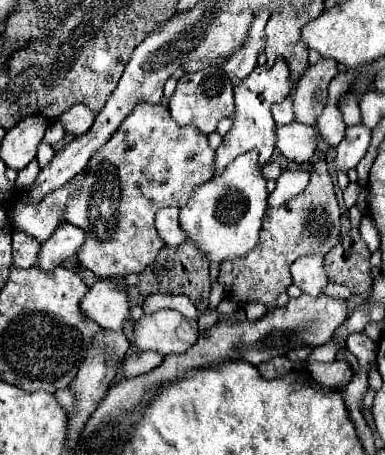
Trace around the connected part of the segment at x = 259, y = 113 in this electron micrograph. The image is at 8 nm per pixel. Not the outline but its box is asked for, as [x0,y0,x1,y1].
[216,62,292,174]

